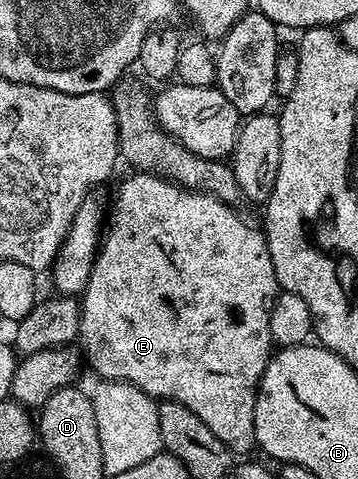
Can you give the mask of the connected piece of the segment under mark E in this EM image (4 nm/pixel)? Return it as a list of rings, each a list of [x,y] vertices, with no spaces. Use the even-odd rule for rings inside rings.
[[[141,172],[131,173],[131,178],[126,178],[118,186],[118,191],[114,194],[114,202],[112,198],[112,205],[108,210],[108,225],[104,230],[104,237],[100,243],[100,249],[94,267],[92,268],[92,276],[88,280],[86,290],[80,295],[80,305],[82,308],[82,315],[80,316],[80,332],[78,338],[81,353],[90,361],[90,366],[99,375],[102,380],[109,380],[111,382],[130,382],[133,386],[139,386],[145,394],[150,395],[155,400],[165,400],[167,402],[179,402],[184,404],[184,408],[188,408],[196,416],[200,416],[200,420],[204,420],[204,424],[208,424],[208,428],[212,432],[212,436],[219,438],[222,443],[235,455],[246,454],[251,449],[255,449],[256,443],[254,440],[254,402],[258,398],[258,381],[264,376],[266,365],[269,364],[272,357],[272,343],[270,341],[270,307],[272,305],[272,296],[279,293],[280,287],[276,280],[276,272],[272,268],[272,256],[268,252],[268,244],[266,243],[266,235],[261,229],[258,230],[254,226],[249,226],[244,219],[237,213],[239,212],[235,207],[224,204],[220,200],[216,200],[211,194],[204,194],[201,190],[187,190],[185,186],[177,186],[175,182],[170,182],[167,178],[158,178],[155,174],[143,174]]]

